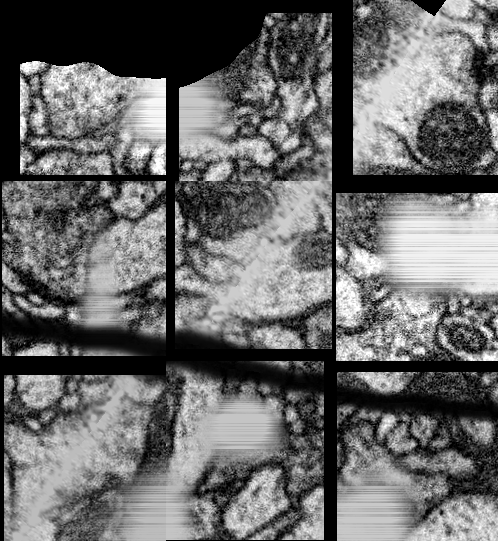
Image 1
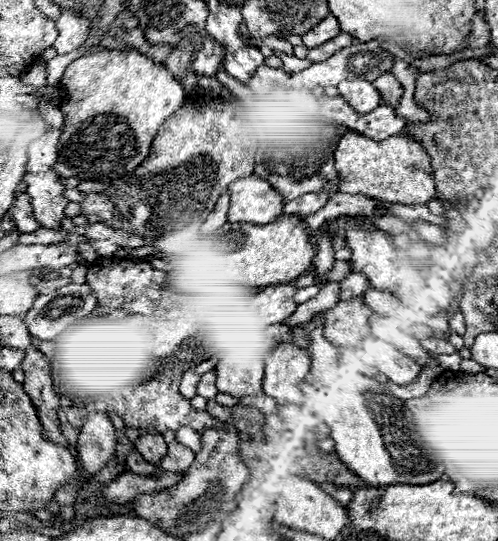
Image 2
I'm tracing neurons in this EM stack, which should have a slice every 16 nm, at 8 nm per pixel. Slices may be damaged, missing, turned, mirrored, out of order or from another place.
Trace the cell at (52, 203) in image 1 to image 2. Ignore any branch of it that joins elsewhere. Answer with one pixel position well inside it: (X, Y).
(468, 103)

